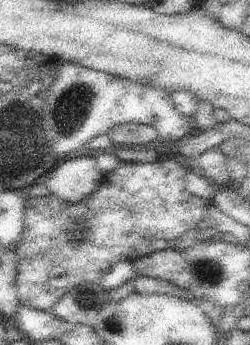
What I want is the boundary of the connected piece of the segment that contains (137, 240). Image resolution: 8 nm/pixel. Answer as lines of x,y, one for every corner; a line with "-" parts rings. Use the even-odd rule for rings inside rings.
172,156
168,161
158,159
145,164
122,162
115,171
105,173
101,187
93,195
77,205
69,205
65,201
61,203
55,195
27,196
25,232
18,248
20,261
17,289
20,304
51,312
61,297
65,297
81,283
103,285
115,263
135,262
155,251
173,248
175,241
185,232
197,228
211,204
187,190
185,177
189,170
188,163

